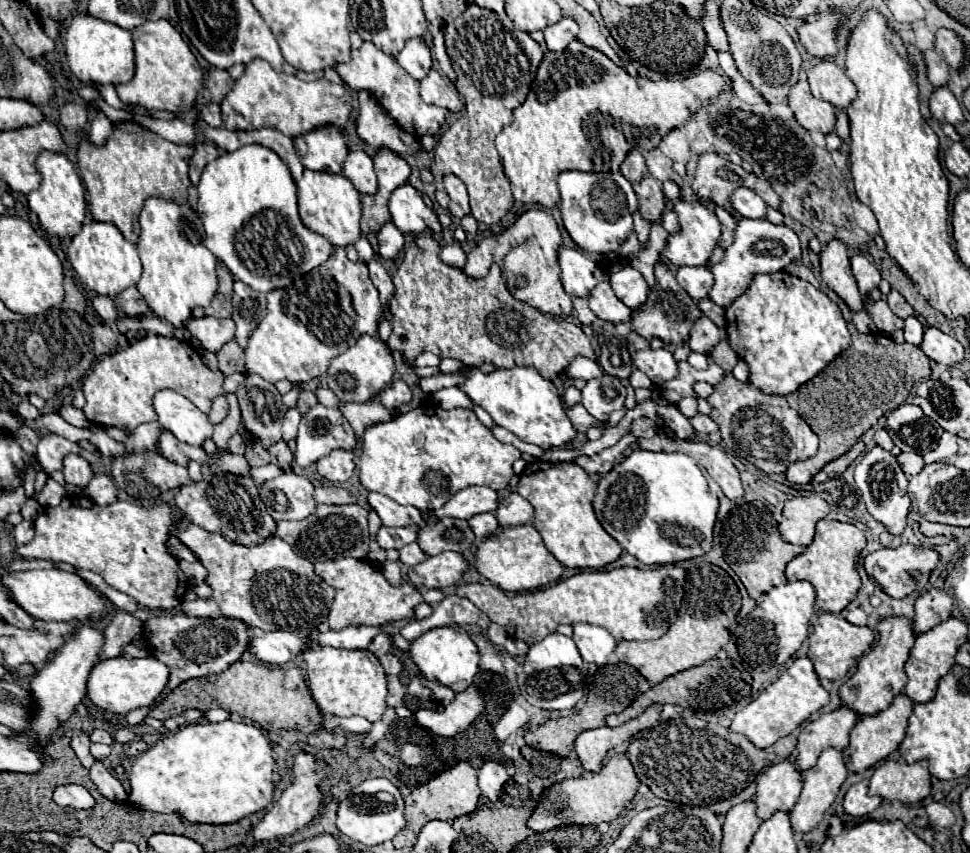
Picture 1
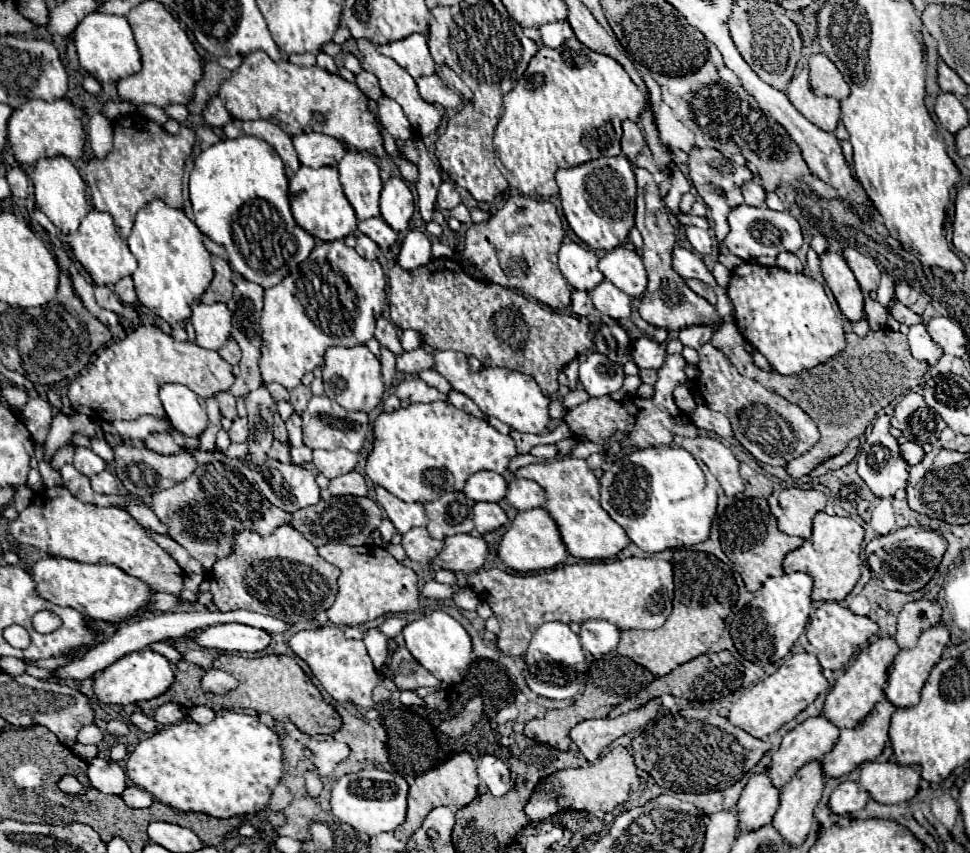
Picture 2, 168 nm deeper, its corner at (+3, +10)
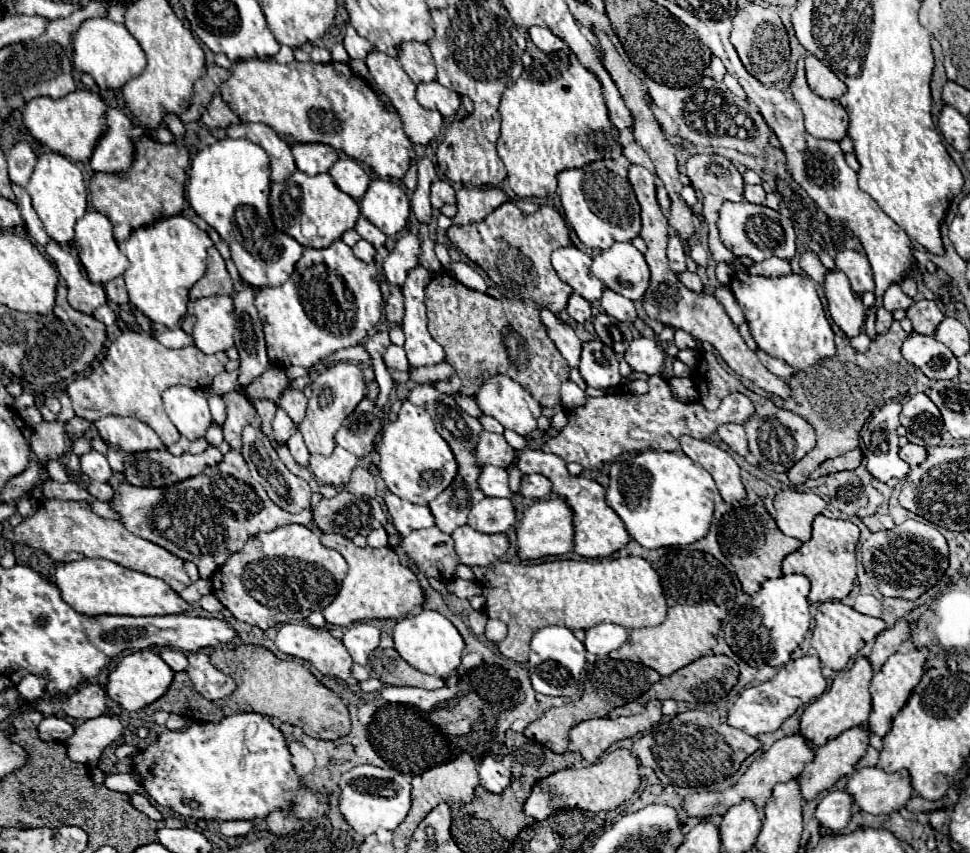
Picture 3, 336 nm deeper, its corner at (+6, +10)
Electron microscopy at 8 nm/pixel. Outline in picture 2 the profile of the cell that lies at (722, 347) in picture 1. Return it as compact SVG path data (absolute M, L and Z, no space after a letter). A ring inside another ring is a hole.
M704 344L698 362L698 390L706 400L706 406L728 416L736 440L762 464L786 466L790 460L808 452L820 438L814 420L798 406L778 398L778 394L766 390L756 380L744 378L730 364L730 360L712 344Z

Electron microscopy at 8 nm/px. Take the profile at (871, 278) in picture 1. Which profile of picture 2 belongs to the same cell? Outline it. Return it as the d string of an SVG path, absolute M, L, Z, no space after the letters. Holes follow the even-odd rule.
M846 248L842 252L846 264L850 266L850 270L854 272L860 288L864 294L872 292L878 288L878 282L880 282L880 270L876 266L876 262L870 258L870 256L864 256L860 254L856 248Z

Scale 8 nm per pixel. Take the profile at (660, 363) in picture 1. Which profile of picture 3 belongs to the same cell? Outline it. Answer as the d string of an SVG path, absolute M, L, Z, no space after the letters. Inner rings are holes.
M635 338L625 350L623 358L635 372L653 376L663 370L663 348L649 338Z

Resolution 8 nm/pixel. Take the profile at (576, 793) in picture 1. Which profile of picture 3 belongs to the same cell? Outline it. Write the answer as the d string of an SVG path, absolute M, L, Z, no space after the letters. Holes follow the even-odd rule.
M613 750L593 766L585 768L565 768L559 770L533 786L531 796L525 802L525 814L535 820L545 820L551 812L563 808L581 808L589 812L609 812L623 802L627 802L639 788L639 762L625 750Z

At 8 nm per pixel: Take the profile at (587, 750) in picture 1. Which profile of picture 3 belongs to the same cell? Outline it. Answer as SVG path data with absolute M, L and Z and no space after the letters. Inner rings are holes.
M653 698L647 702L645 712L637 716L617 720L611 718L585 720L569 732L569 740L585 760L595 762L613 742L645 732L659 720L661 720L661 702Z

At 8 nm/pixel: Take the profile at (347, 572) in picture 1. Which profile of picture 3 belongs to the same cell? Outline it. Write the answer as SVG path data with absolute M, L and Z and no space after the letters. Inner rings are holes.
M323 534L321 542L323 546L337 550L349 564L339 594L323 610L323 616L329 624L349 626L353 622L373 620L373 618L401 618L409 614L415 606L423 604L423 590L419 586L415 572L409 566L403 566L399 562L397 552L391 550L389 546L357 548L349 538L343 538L339 534Z

